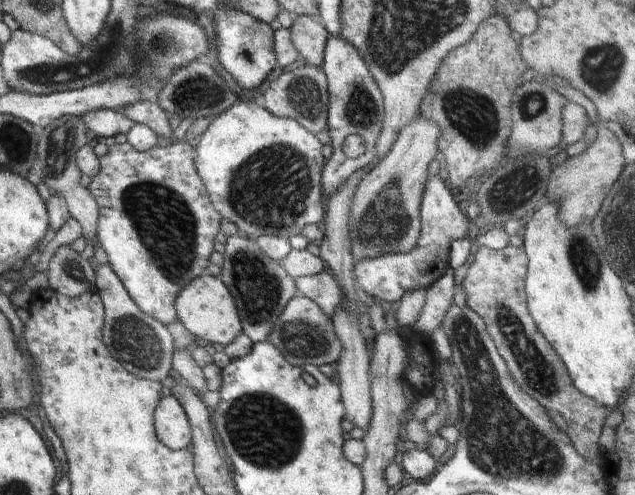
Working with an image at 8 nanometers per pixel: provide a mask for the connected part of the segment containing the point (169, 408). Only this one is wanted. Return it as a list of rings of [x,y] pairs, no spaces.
[[[170,394],[162,397],[154,411],[154,428],[158,441],[172,450],[191,448],[192,431],[182,405]]]

